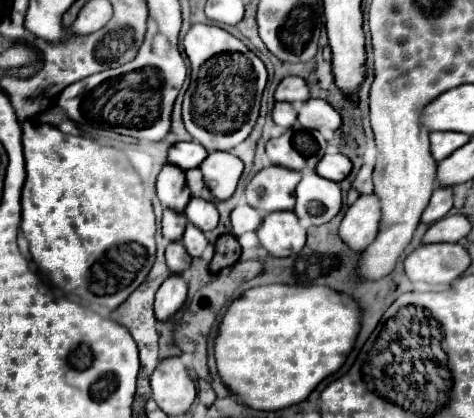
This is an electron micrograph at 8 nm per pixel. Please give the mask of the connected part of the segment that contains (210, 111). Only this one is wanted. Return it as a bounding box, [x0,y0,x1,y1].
[182,23,266,153]

